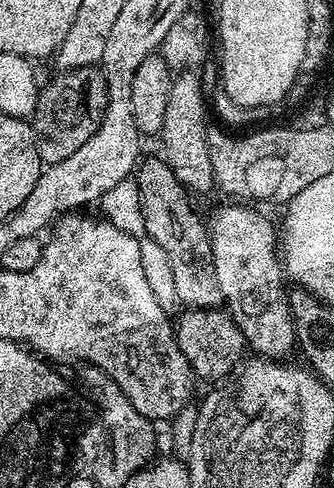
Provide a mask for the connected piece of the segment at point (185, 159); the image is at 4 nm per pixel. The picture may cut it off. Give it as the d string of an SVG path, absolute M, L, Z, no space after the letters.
M193 71L178 72L173 79L171 96L167 99L167 112L159 134L165 148L163 160L169 164L175 179L187 191L205 193L214 188L211 161L207 155L207 120L205 121L205 93L201 81Z

